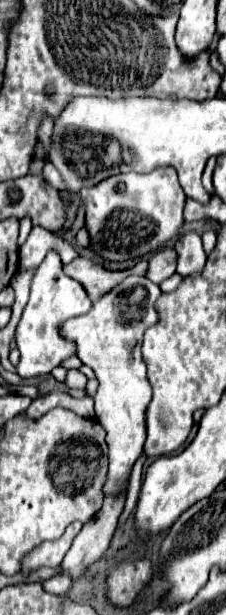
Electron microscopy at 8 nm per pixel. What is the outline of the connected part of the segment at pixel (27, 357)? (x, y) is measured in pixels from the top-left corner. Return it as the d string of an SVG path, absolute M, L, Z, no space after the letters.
M48 251L40 267L34 271L32 285L30 285L30 299L24 307L22 319L16 327L16 345L20 351L20 365L18 373L20 377L34 377L42 373L50 373L54 367L58 367L62 361L74 355L74 341L66 341L66 337L60 335L60 323L88 313L92 309L90 297L86 297L86 289L78 285L72 277L66 277L62 271L62 259L58 251Z

